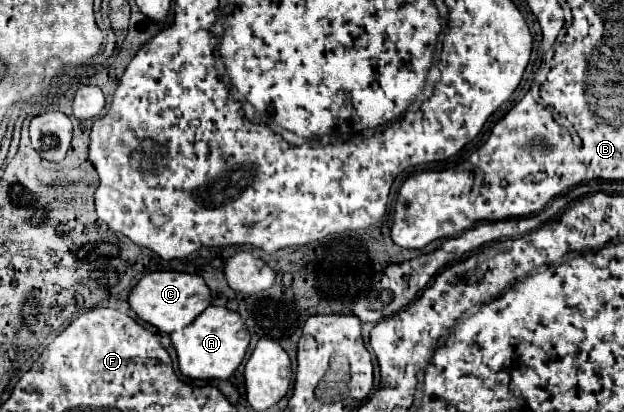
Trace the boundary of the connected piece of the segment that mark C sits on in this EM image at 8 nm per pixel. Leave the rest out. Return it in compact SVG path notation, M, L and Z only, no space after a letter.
M155 271L145 275L129 295L129 307L145 323L151 323L163 333L173 333L175 329L187 327L203 309L211 305L211 293L203 277L177 271Z

